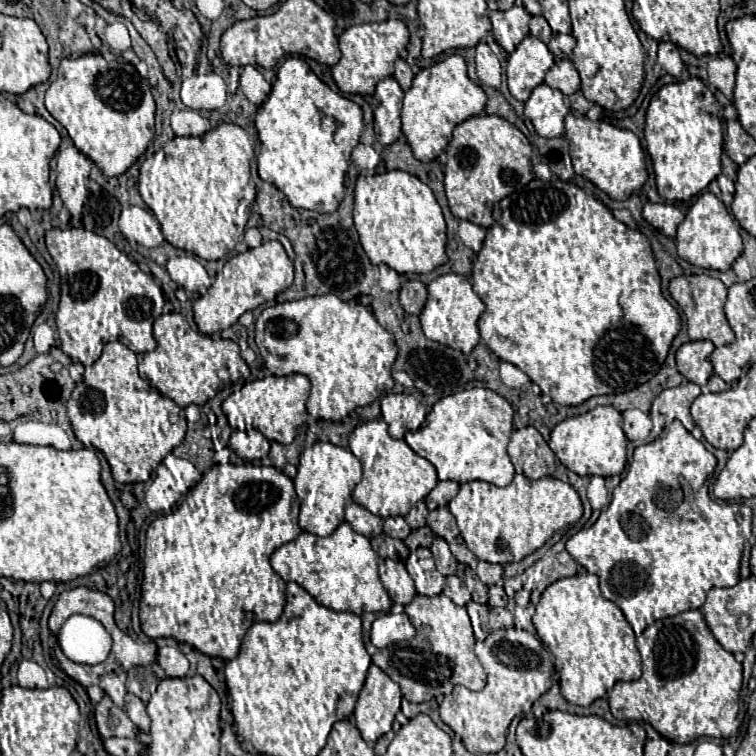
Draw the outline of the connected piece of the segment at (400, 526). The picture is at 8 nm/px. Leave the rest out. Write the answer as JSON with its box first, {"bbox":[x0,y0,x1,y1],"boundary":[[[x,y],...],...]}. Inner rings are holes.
{"bbox":[384,516,410,540],"boundary":[[[392,516],[392,518],[386,518],[384,520],[384,532],[392,538],[400,538],[404,540],[410,532],[410,526],[406,524],[406,520],[402,516]]]}

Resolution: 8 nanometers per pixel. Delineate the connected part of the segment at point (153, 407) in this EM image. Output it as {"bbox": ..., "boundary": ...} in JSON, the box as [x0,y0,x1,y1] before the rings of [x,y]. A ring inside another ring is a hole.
{"bbox":[68,342,186,484],"boundary":[[[122,342],[106,344],[102,356],[90,368],[86,368],[82,384],[72,392],[72,398],[68,400],[68,418],[72,422],[76,438],[86,448],[100,450],[112,468],[114,480],[122,484],[146,482],[150,474],[158,468],[158,464],[164,460],[164,456],[170,454],[176,446],[180,446],[186,436],[184,410],[138,376],[136,354]],[[174,414],[178,416],[178,422],[172,422]]]}

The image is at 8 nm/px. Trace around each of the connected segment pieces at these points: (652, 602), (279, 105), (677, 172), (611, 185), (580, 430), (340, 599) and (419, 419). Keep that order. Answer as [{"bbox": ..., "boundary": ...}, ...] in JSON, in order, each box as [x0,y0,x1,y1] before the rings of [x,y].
[{"bbox":[566,420,752,636],"boundary":[[[674,420],[664,436],[634,450],[626,478],[614,488],[612,502],[596,524],[566,542],[570,556],[600,578],[602,596],[620,606],[636,636],[660,618],[700,608],[712,586],[736,586],[740,580],[742,550],[752,534],[752,510],[744,504],[718,504],[708,496],[706,480],[714,468],[716,456]]]},{"bbox":[256,58,364,212],"boundary":[[[286,58],[286,62],[278,68],[276,82],[272,84],[272,92],[260,104],[256,116],[256,130],[260,138],[260,154],[258,154],[258,174],[264,182],[280,188],[288,202],[294,208],[306,208],[316,212],[334,212],[344,198],[344,178],[350,164],[350,154],[360,142],[360,134],[364,130],[362,110],[352,100],[342,94],[330,90],[300,58]]]},{"bbox":[646,76,722,200],"boundary":[[[690,76],[682,82],[672,82],[662,86],[650,100],[646,110],[646,150],[652,158],[654,174],[656,174],[656,188],[660,198],[664,200],[690,200],[692,196],[700,194],[718,174],[720,174],[720,156],[722,156],[722,122],[718,118],[718,102],[710,88],[700,80]]]},{"bbox":[566,112,648,200],"boundary":[[[570,112],[566,116],[566,138],[570,142],[570,156],[576,174],[602,188],[612,200],[626,200],[644,186],[648,178],[646,160],[640,140],[634,132],[616,128],[602,120],[592,122],[584,114]]]},{"bbox":[550,406,628,476],"boundary":[[[596,406],[594,410],[562,420],[550,434],[550,448],[558,460],[578,476],[616,476],[626,468],[628,438],[622,430],[622,414],[614,406]]]},{"bbox":[272,522,392,612],"boundary":[[[342,522],[330,536],[314,536],[302,532],[296,540],[280,546],[272,558],[272,568],[286,582],[296,582],[314,596],[322,606],[336,612],[386,612],[392,606],[388,592],[384,590],[378,573],[379,556],[372,550],[370,540]]]},{"bbox":[380,394,426,438],"boundary":[[[388,394],[380,404],[392,438],[404,438],[406,432],[420,428],[426,418],[426,408],[410,394]]]}]

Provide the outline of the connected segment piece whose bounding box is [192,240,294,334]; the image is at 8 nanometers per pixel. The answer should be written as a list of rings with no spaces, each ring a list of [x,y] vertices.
[[[270,240],[258,248],[250,248],[242,254],[236,254],[224,264],[222,272],[216,276],[208,292],[194,302],[192,308],[198,330],[202,334],[216,334],[230,328],[232,324],[238,322],[238,318],[244,312],[254,310],[260,304],[272,302],[292,284],[292,280],[294,280],[292,260],[286,256],[286,250],[278,240]]]

